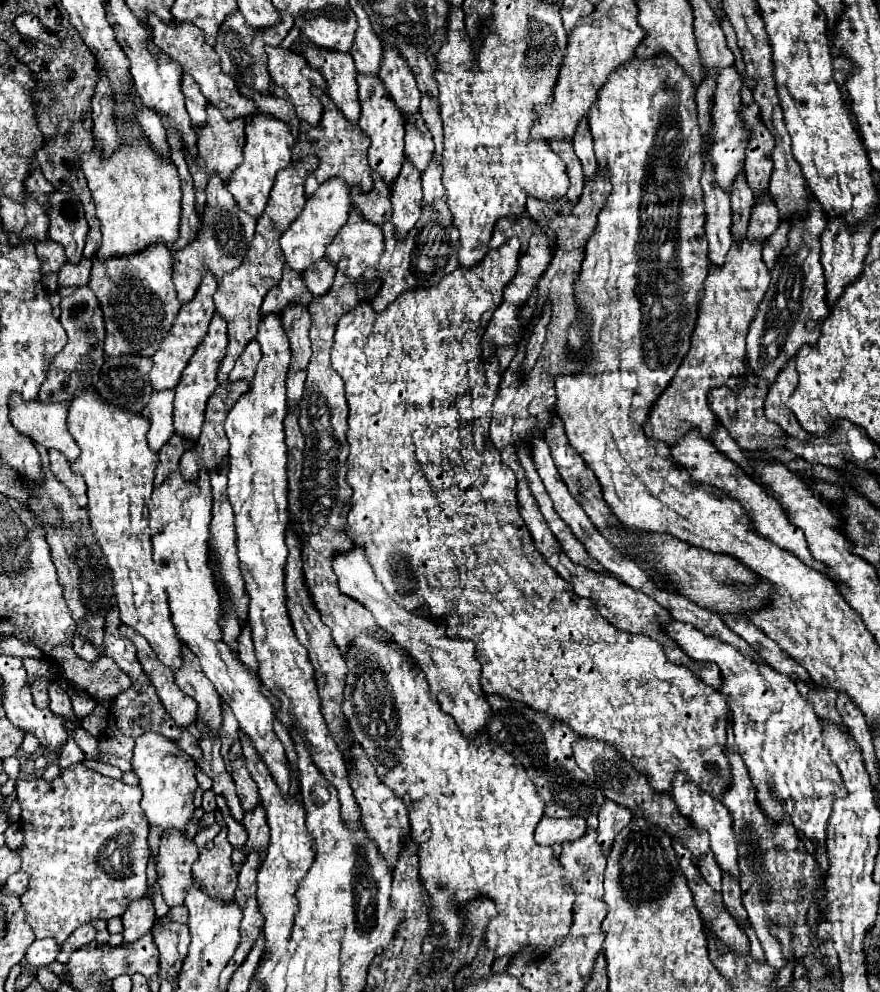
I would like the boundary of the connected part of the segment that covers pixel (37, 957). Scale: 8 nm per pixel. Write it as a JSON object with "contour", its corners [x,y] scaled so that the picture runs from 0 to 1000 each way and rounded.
{"contour":[[[45,947],[45,949],[39,949],[32,959],[30,959],[30,969],[32,969],[32,975],[36,979],[43,979],[45,975],[59,971],[66,961],[68,961],[70,953],[64,951],[64,949],[57,949],[57,947]]]}

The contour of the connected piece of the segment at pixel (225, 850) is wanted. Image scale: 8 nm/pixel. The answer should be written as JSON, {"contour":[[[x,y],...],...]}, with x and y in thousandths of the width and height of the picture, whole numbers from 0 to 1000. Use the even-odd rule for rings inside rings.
{"contour":[[[257,834],[243,844],[243,852],[239,856],[227,856],[225,868],[218,872],[220,886],[230,890],[230,894],[252,906],[264,906],[268,892],[270,892],[270,880],[264,872],[264,852],[257,846]]]}

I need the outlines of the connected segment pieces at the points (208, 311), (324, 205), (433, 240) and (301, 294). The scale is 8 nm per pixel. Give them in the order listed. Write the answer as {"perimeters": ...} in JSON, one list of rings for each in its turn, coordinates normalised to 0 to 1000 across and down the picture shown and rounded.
{"perimeters":[[[[232,279],[230,281],[230,287],[225,289],[225,295],[220,297],[220,303],[216,303],[216,307],[207,307],[207,311],[205,311],[205,316],[202,316],[202,320],[200,320],[193,336],[189,336],[189,340],[184,342],[184,348],[175,356],[175,360],[173,360],[175,368],[173,368],[173,374],[170,374],[170,384],[173,384],[173,390],[177,394],[198,392],[202,388],[209,370],[214,368],[214,364],[220,358],[225,346],[230,344],[230,340],[236,334],[239,322],[243,318],[241,297],[245,293],[245,287],[248,287],[248,283],[243,283],[243,279]]],[[[375,180],[375,182],[364,184],[364,189],[357,193],[357,197],[348,203],[339,221],[334,221],[332,227],[318,239],[318,249],[325,259],[325,267],[336,273],[348,273],[352,267],[364,263],[370,255],[370,249],[384,235],[384,231],[395,223],[398,209],[400,209],[398,186],[393,186],[393,182]]],[[[505,199],[502,203],[493,203],[489,211],[480,209],[475,227],[466,231],[466,235],[461,237],[461,243],[448,243],[448,227],[443,227],[443,223],[436,225],[434,231],[436,231],[439,251],[434,255],[434,261],[427,273],[427,279],[434,281],[434,289],[423,303],[425,314],[436,314],[461,291],[498,287],[502,279],[511,277],[516,271],[523,269],[520,267],[520,231],[516,231],[516,223],[511,219],[511,211]]],[[[323,271],[320,283],[302,295],[300,305],[298,305],[298,318],[305,316],[320,316],[320,311],[330,305],[345,305],[350,307],[355,303],[355,295],[348,293],[348,287],[339,275],[332,271]]]]}

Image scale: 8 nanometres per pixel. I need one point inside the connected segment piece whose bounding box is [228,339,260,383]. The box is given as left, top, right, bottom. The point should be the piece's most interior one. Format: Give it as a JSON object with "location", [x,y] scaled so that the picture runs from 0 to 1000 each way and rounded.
{"location":[278,370]}

